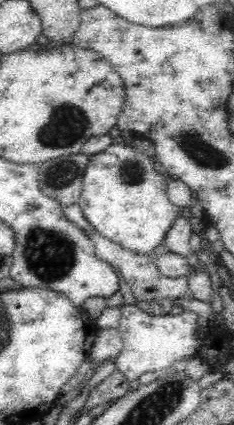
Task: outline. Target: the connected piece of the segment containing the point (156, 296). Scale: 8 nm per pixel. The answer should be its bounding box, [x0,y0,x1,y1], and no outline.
[86,231,188,301]

